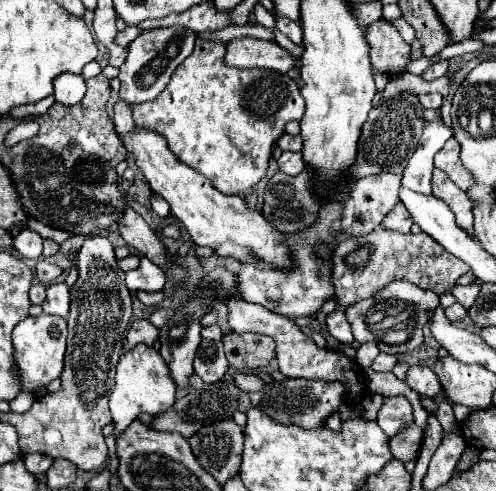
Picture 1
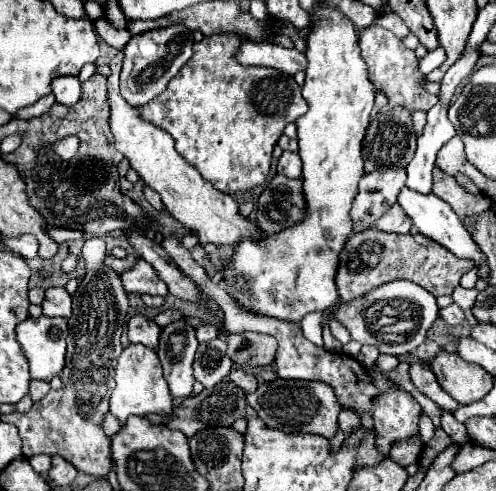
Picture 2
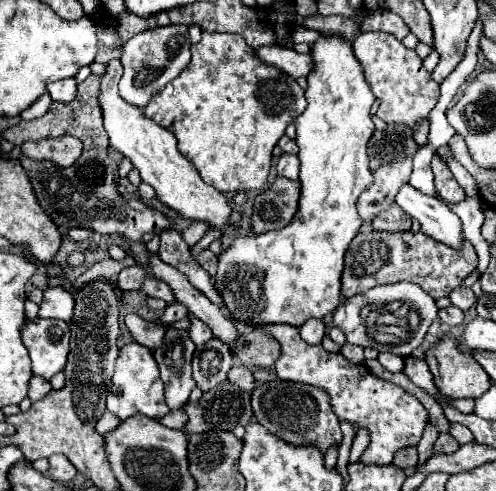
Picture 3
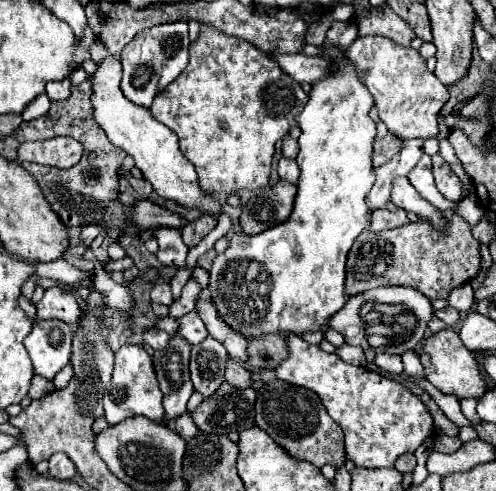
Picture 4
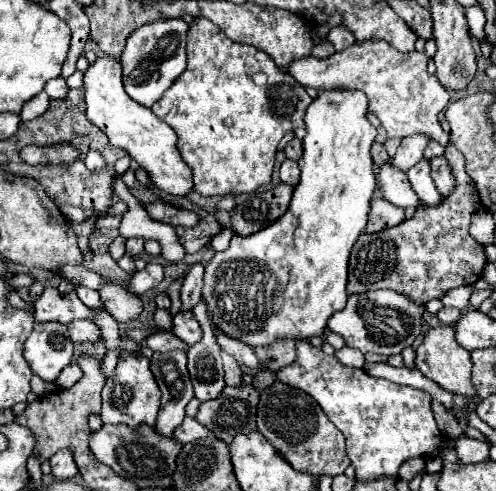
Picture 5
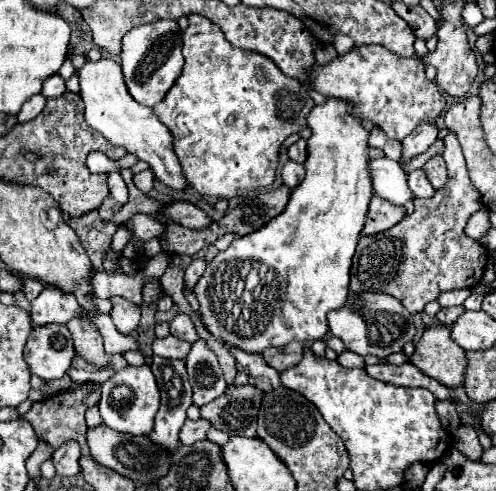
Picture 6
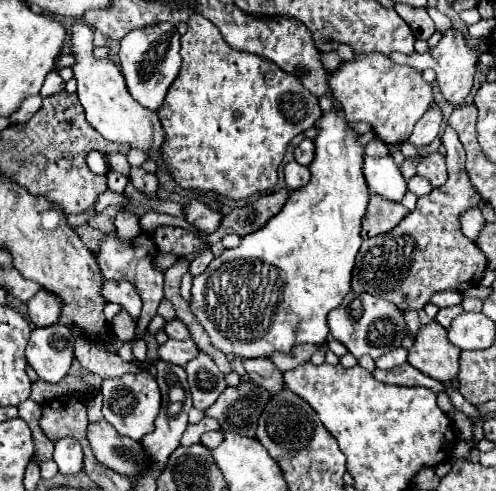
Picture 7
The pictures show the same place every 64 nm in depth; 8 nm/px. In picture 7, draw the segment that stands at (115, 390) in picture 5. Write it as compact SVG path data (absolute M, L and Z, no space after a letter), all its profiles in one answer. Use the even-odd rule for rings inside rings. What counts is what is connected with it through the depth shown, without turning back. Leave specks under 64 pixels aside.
M148 372L124 374L120 378L104 380L100 390L104 396L102 414L104 414L106 422L110 422L122 436L128 436L138 442L144 434L150 434L154 430L154 420L160 412L162 396L160 396L160 388L158 388L156 380Z

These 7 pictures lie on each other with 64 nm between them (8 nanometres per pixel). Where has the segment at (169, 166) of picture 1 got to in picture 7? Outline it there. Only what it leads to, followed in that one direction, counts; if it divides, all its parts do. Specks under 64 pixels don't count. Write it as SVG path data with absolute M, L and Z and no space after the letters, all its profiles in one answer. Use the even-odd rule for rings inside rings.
M76 22L72 26L72 36L70 36L70 48L72 56L76 58L72 70L74 78L78 82L78 98L80 104L84 106L86 120L94 130L98 130L106 140L110 142L128 142L132 148L142 148L150 150L150 158L156 160L164 170L164 162L160 156L160 144L164 142L164 130L162 124L156 116L156 112L148 112L144 106L140 106L136 100L132 100L130 92L126 90L124 76L120 74L118 66L110 60L98 60L92 56L94 50L94 32L90 26Z

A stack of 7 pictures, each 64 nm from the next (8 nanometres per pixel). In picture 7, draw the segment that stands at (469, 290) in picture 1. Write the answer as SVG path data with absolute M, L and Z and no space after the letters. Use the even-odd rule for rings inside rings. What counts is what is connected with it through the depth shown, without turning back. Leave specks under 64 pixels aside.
M436 292L430 298L430 304L436 304L438 308L448 308L452 304L460 304L462 302L462 294L460 292Z

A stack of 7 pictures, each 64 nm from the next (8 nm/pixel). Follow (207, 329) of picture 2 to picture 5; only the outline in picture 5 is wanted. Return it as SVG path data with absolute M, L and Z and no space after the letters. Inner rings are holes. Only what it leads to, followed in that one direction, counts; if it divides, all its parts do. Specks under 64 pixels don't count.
M178 312L174 318L172 318L172 332L184 340L188 346L196 344L200 338L202 338L202 330L198 326L198 322L194 320L192 312Z

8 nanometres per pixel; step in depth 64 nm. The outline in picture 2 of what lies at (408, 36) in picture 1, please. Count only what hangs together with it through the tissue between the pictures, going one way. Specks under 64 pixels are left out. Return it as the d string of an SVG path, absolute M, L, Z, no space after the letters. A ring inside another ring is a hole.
M394 12L392 14L378 14L378 18L374 20L376 26L382 26L382 28L388 28L390 32L394 32L398 38L404 38L408 36L408 26L402 22L400 16L396 16Z

